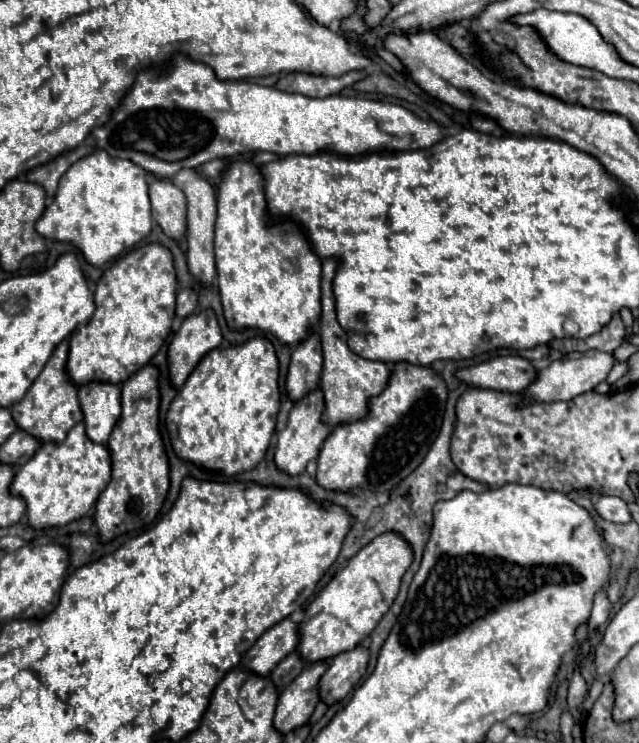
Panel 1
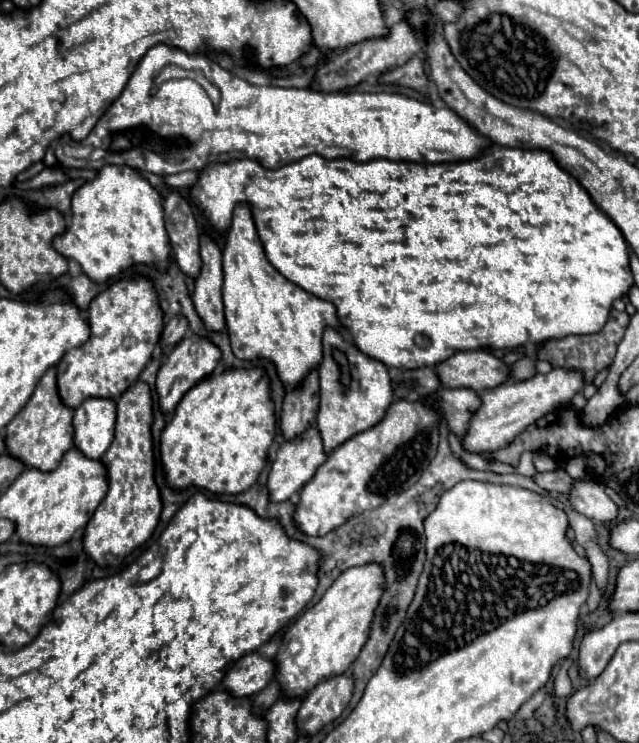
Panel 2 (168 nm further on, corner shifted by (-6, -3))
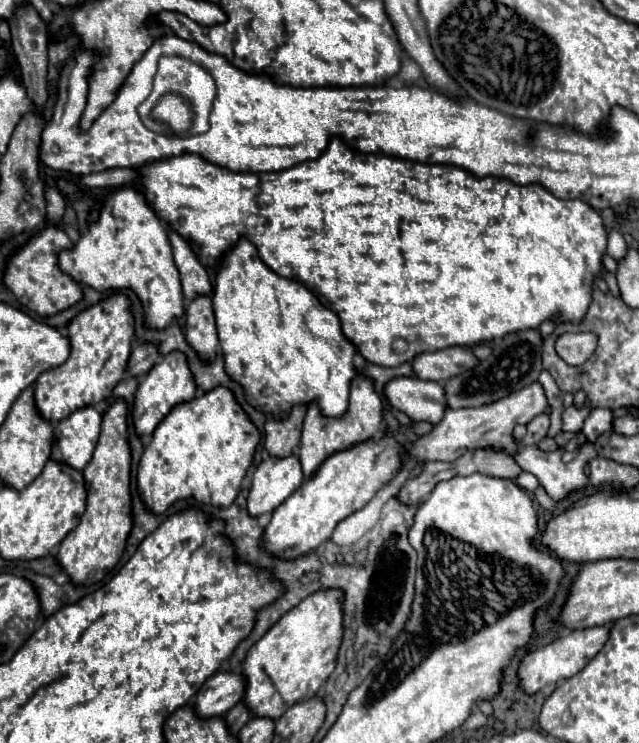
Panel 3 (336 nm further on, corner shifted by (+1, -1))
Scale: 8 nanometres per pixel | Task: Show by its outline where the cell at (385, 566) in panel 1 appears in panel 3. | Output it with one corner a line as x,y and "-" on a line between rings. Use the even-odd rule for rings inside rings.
316,591
316,595
308,595
288,611
246,655
244,661
244,677
246,677
246,697
244,701
258,717
278,719
288,707
302,703
314,697
320,687
326,683
330,673
336,669
338,649
344,639
344,607
340,607
340,591

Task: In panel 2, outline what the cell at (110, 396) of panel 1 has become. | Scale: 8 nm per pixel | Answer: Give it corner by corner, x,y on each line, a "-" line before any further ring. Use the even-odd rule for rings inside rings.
87,399
73,415
73,445
89,459
99,459
111,445
115,429
115,401

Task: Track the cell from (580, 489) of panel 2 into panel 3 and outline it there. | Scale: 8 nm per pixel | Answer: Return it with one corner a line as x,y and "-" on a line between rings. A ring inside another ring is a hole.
546,413
538,415
536,419
532,419
532,421
528,423
528,433
526,433
526,437
518,443
522,449
520,449
518,455
514,455
514,459
516,459
516,463
518,463
524,471
528,471
528,473
532,473
532,475
538,477
540,485
546,489
546,493
548,493
554,501
562,501
562,499
566,499
572,491
584,489
584,487
588,485
588,477
584,475
584,465
588,463
588,459
592,459
592,457
596,455
596,453
594,453
596,447
594,447
592,443
586,443
586,445
582,445
582,451
578,451
578,457
576,457
574,461
562,463
562,449
546,453
546,451
540,451
538,445
536,445
536,443
548,433
548,427
550,427
550,419
548,419

